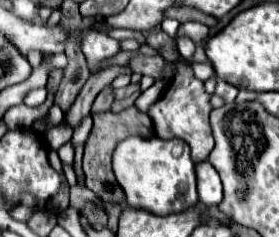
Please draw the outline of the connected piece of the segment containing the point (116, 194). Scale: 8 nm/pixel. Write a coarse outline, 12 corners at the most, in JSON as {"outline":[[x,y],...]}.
{"outline":[[136,107],[94,113],[84,145],[86,187],[104,203],[122,201],[112,171],[118,141],[154,137]]}

